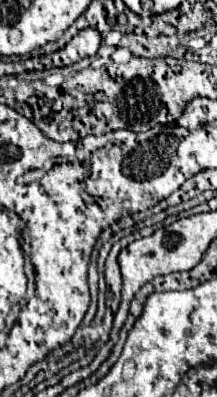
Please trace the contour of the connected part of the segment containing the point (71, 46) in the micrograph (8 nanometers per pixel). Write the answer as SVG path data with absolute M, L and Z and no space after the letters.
M83 29L79 31L71 43L67 43L67 49L69 49L69 65L85 59L85 57L91 57L97 53L101 45L101 35L99 31L95 29Z

